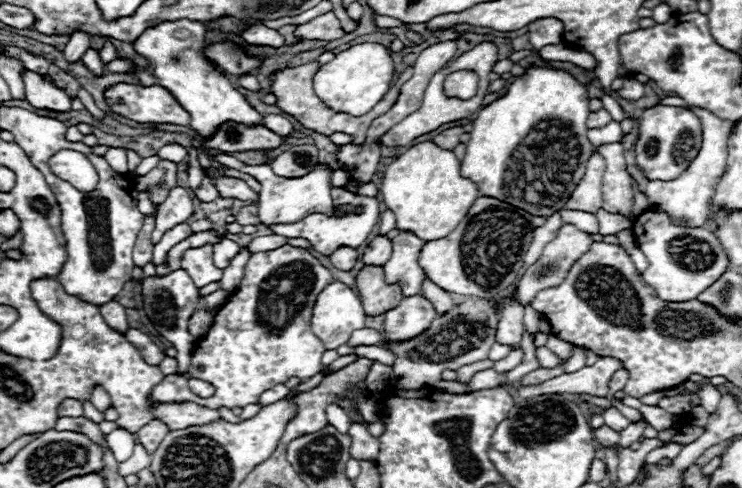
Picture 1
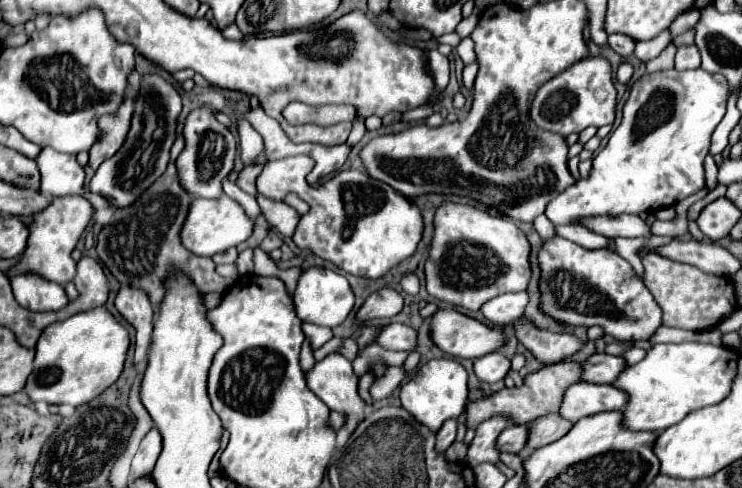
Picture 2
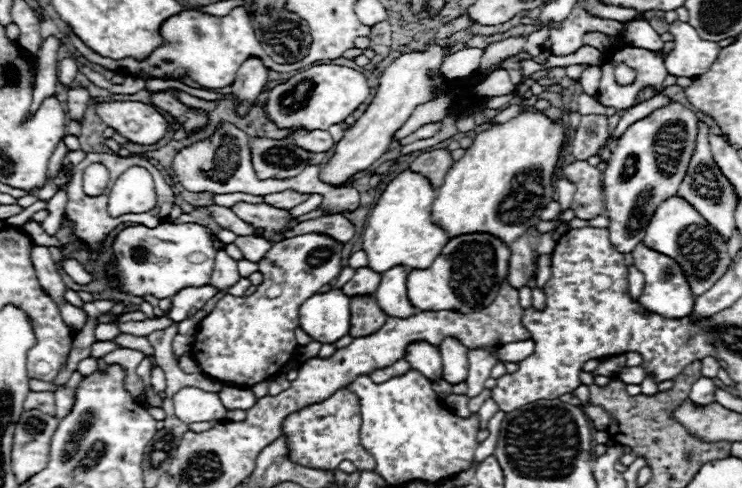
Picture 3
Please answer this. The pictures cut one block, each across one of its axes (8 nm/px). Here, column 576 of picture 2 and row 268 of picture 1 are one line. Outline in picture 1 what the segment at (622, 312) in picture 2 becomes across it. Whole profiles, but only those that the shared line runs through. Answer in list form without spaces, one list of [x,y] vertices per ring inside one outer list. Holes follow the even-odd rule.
[[[286,244],[276,250],[252,254],[252,258],[248,260],[248,264],[244,268],[244,278],[242,278],[238,290],[228,298],[228,302],[214,316],[214,324],[210,326],[210,330],[196,342],[196,348],[192,354],[192,370],[188,372],[188,376],[180,376],[180,374],[166,376],[152,390],[152,400],[154,402],[190,400],[190,402],[196,402],[196,404],[208,406],[208,408],[222,408],[222,406],[224,408],[236,408],[236,406],[242,408],[242,406],[258,402],[258,396],[264,390],[270,390],[276,384],[284,384],[292,376],[296,376],[300,380],[312,378],[314,374],[318,374],[322,370],[320,358],[326,348],[312,334],[310,318],[312,318],[312,308],[316,302],[316,296],[330,282],[334,282],[330,270],[324,268],[318,262],[318,258],[314,258],[304,248],[294,248],[294,246]],[[188,378],[210,382],[216,388],[214,394],[210,398],[196,396],[188,386]]]

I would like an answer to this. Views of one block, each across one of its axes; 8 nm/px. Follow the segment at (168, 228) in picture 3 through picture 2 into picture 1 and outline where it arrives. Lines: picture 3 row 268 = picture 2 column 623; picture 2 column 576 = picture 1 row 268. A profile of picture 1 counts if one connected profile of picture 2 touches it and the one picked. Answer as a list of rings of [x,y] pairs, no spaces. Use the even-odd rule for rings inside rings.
[[[212,244],[186,250],[180,258],[180,264],[200,288],[222,278],[222,268],[216,268],[212,262]]]

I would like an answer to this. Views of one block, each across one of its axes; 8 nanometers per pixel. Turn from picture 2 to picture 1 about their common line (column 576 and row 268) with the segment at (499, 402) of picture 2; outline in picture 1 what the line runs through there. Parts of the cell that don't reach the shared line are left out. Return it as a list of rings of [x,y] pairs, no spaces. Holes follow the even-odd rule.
[[[364,266],[356,276],[356,288],[368,316],[378,316],[400,304],[400,286],[384,282],[384,270],[378,266]]]

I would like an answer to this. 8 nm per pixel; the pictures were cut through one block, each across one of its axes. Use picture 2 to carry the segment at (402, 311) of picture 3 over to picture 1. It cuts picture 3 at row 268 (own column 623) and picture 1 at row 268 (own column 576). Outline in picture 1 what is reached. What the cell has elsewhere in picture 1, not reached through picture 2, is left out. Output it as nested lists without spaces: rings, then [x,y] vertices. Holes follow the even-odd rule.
[[[400,232],[392,240],[392,256],[384,264],[384,278],[388,284],[398,284],[402,288],[404,298],[422,292],[424,272],[418,266],[418,256],[422,246],[424,240],[408,232]]]

